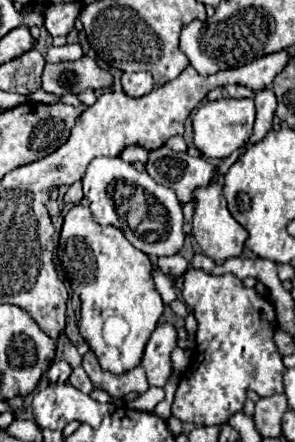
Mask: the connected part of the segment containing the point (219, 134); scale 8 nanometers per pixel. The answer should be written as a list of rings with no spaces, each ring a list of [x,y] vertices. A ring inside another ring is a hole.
[[[218,99],[218,101],[206,101],[194,115],[194,145],[200,149],[200,153],[206,159],[224,159],[238,147],[242,147],[254,127],[256,119],[256,107],[254,99]]]

